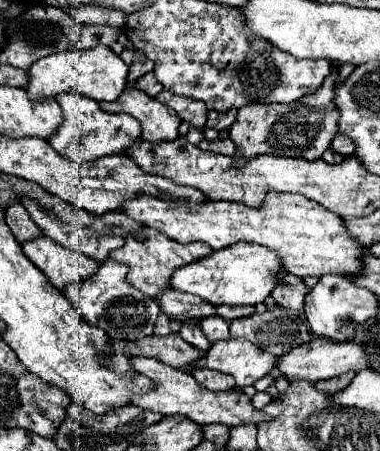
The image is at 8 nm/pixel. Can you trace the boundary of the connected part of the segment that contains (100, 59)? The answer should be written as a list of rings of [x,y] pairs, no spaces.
[[[97,45],[95,49],[87,49],[87,51],[85,49],[67,51],[67,53],[43,57],[35,61],[35,65],[31,65],[27,73],[29,73],[27,91],[35,99],[55,97],[57,93],[63,93],[63,91],[75,91],[95,101],[117,101],[123,89],[127,87],[129,69],[117,53],[113,53],[109,47]]]

